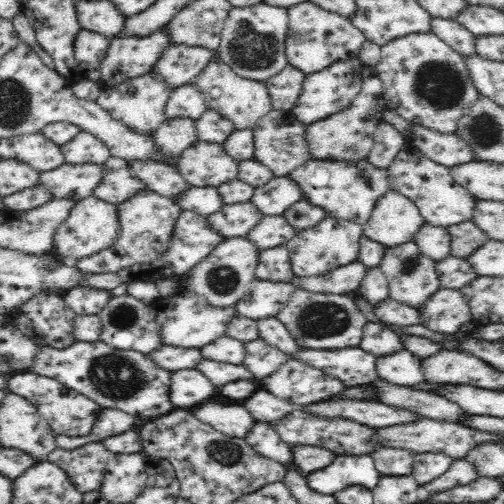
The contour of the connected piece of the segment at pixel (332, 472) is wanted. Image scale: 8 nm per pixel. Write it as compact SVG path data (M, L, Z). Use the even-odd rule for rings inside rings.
M338 456L328 468L315 470L305 475L308 487L320 494L336 494L350 484L376 488L380 480L380 472L374 468L374 460L370 456Z

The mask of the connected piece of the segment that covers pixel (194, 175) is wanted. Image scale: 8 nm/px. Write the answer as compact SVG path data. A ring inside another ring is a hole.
M196 141L177 158L175 166L189 186L217 188L235 180L239 162L231 158L222 143Z

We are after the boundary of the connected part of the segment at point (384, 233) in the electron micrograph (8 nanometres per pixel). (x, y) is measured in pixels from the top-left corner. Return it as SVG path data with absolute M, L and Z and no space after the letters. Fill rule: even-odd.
M389 191L372 209L372 214L363 225L363 236L385 247L412 242L425 224L419 208L404 194Z

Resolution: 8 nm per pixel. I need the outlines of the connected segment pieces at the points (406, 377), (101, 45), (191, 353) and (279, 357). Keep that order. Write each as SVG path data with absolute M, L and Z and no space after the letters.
M404 348L392 356L376 358L376 372L380 378L400 386L414 386L424 380L420 360Z
M83 28L78 32L73 51L79 77L98 81L98 66L106 56L110 41L107 36Z
M162 345L154 352L149 352L150 361L166 371L176 372L182 369L194 369L196 362L200 362L202 355L197 348L178 348Z
M254 340L254 342L244 343L244 348L246 348L244 366L256 378L270 376L272 372L276 372L288 360L288 356L284 352L280 352L278 348L266 344L264 340Z

